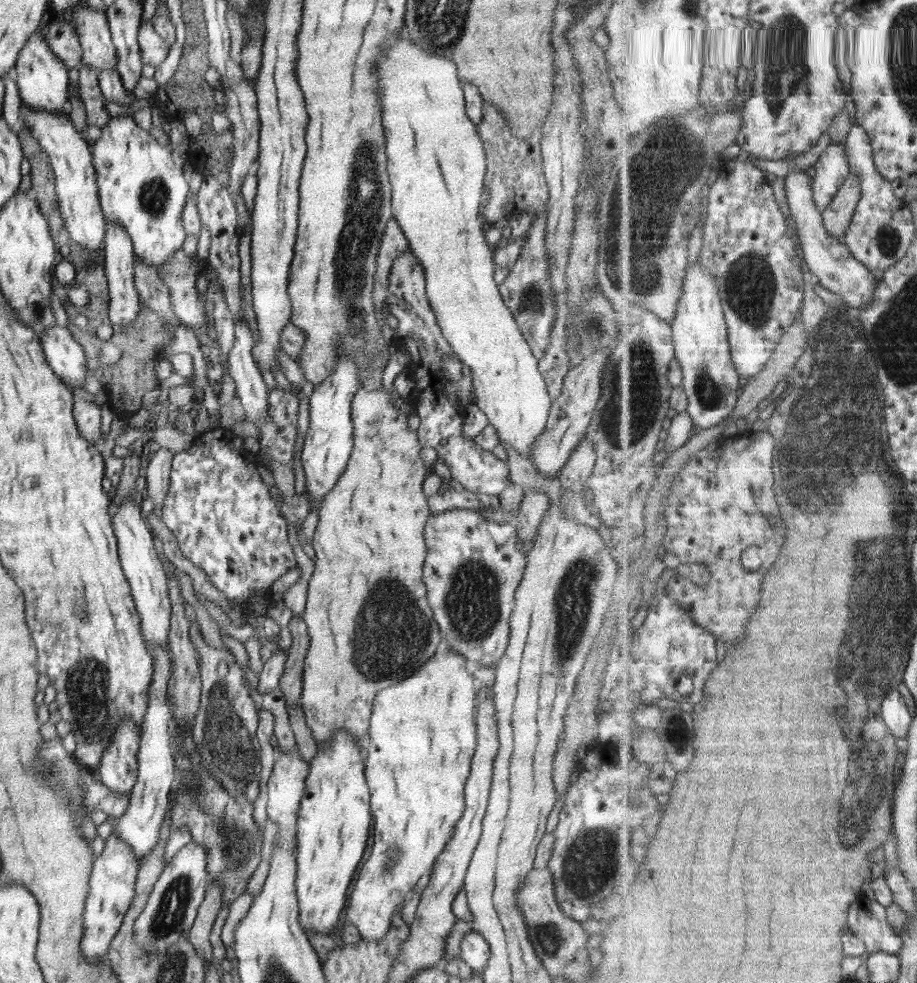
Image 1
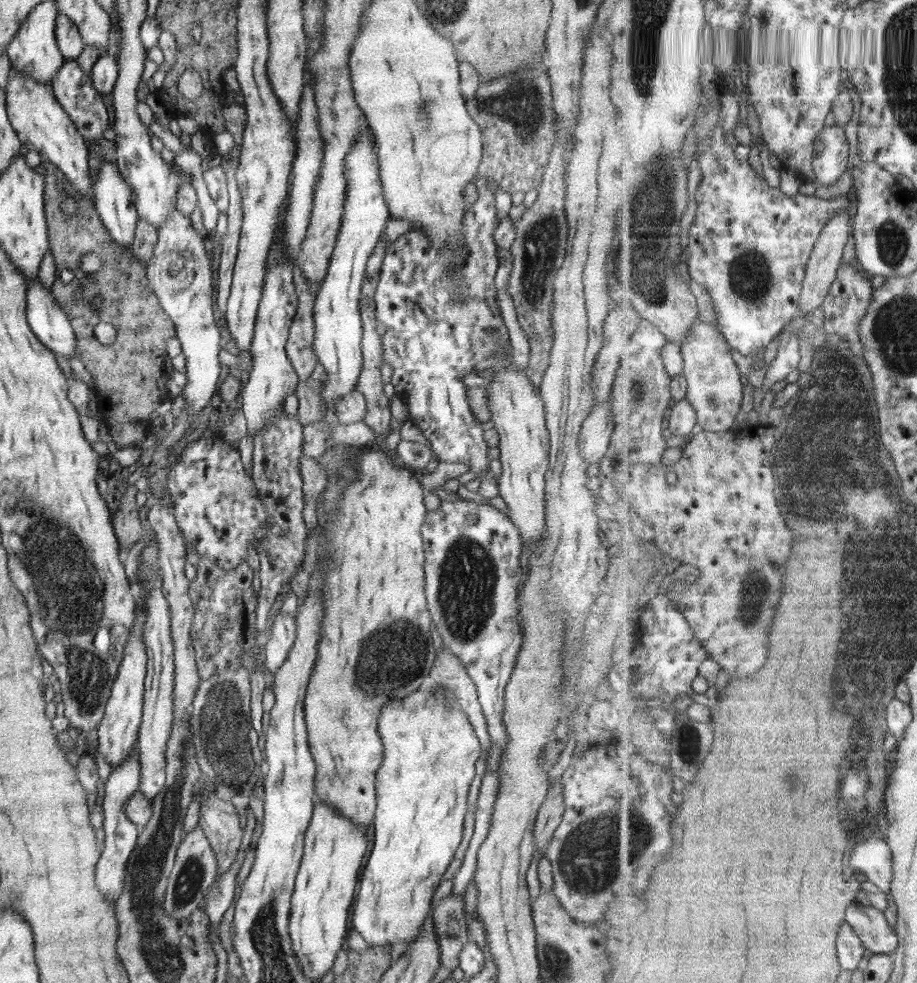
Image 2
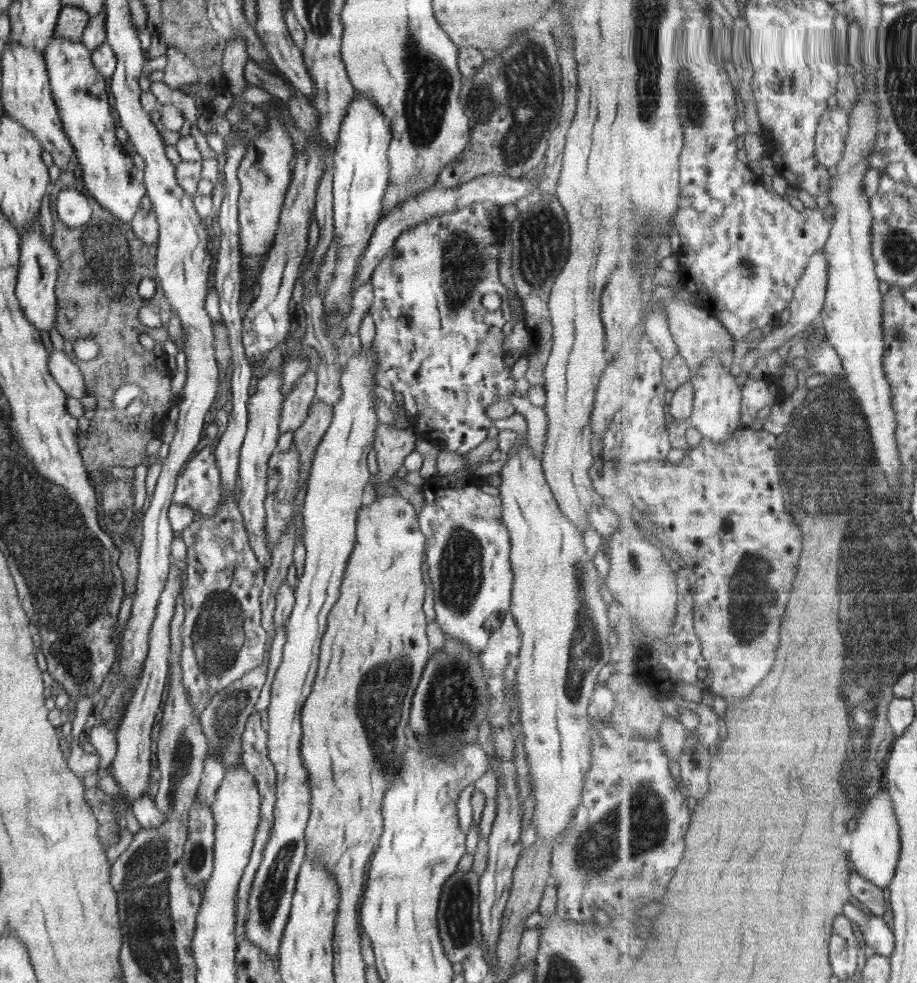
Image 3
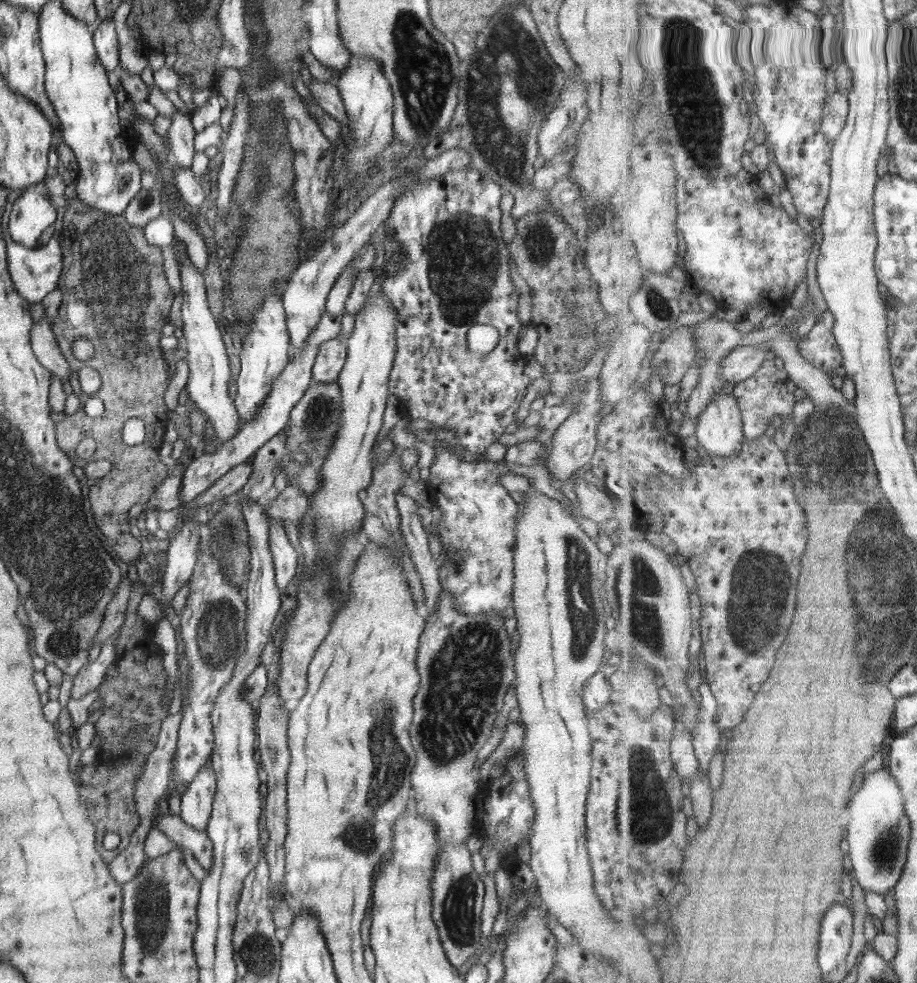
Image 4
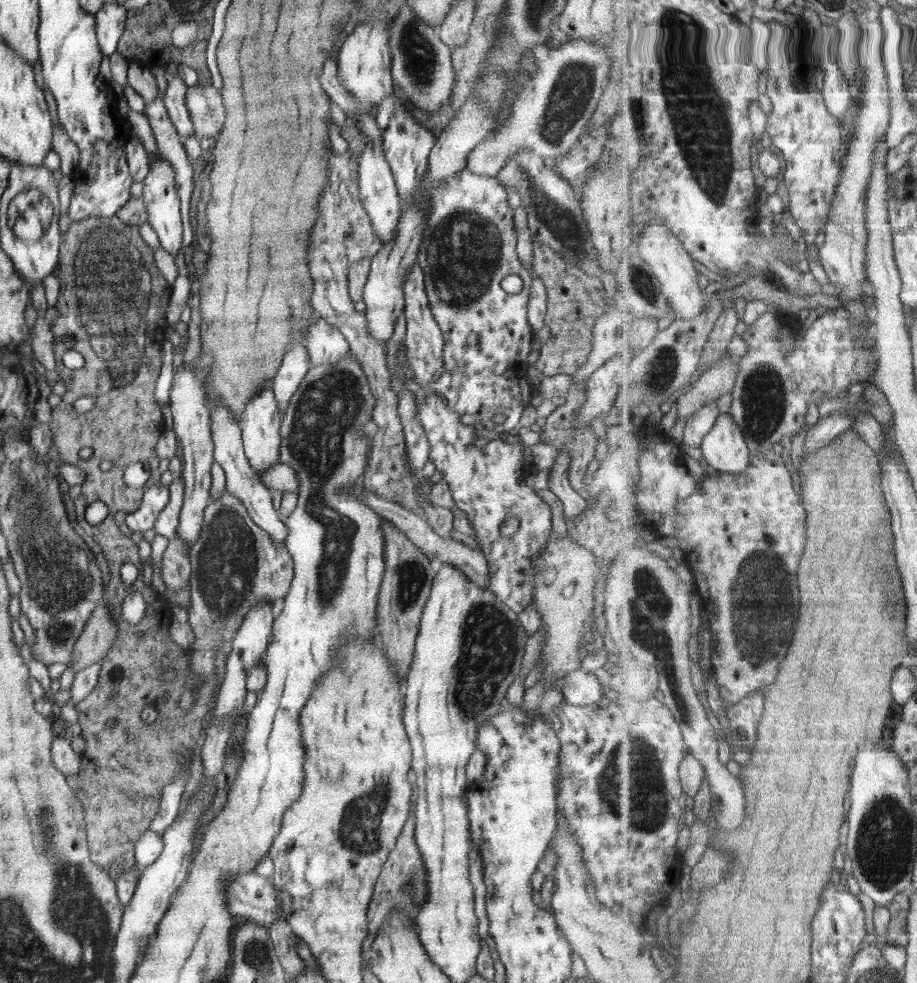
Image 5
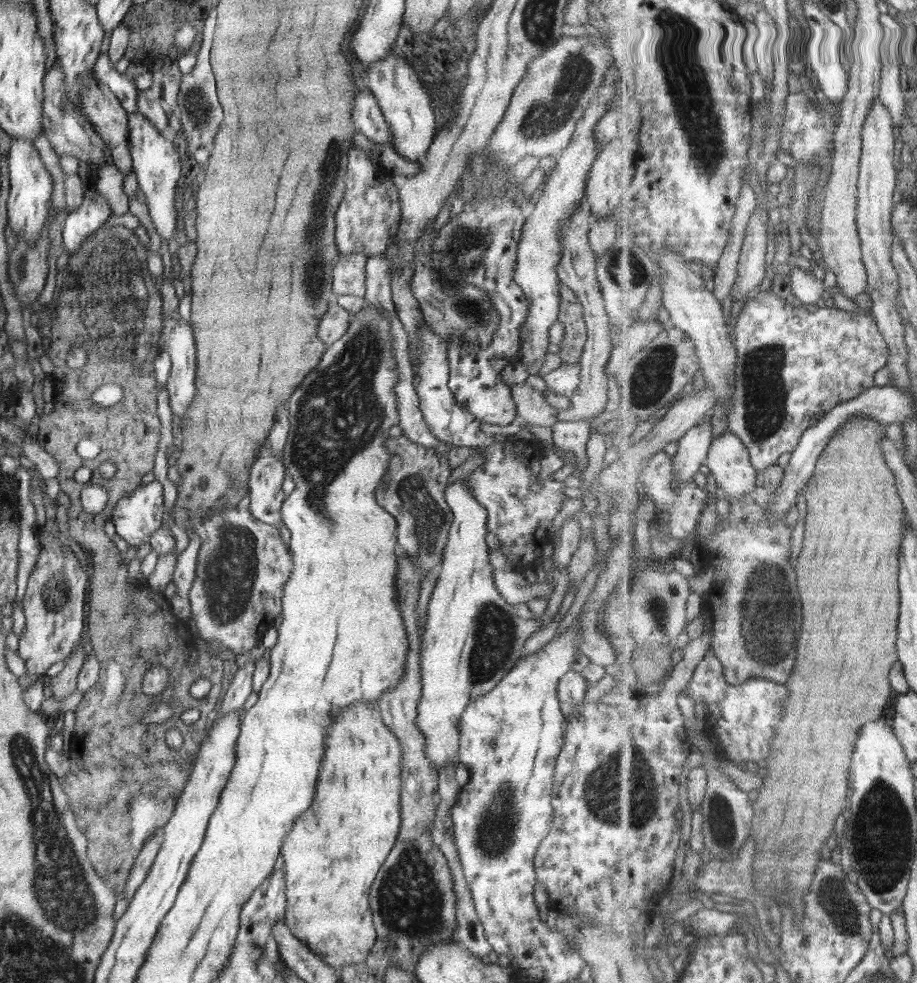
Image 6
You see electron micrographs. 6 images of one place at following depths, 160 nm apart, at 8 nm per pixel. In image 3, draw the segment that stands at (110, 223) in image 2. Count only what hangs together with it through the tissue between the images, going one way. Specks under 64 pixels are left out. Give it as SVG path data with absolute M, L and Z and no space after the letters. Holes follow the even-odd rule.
M52 36L43 60L46 64L52 97L58 107L63 129L74 147L74 155L76 155L83 172L81 179L83 191L88 196L92 196L101 207L110 211L112 215L116 215L118 219L125 223L130 222L138 210L142 197L146 195L146 187L142 183L140 170L136 169L133 159L123 151L124 146L116 137L116 120L110 111L106 80L96 72L96 67L92 64L91 52L88 52L88 48L82 44L82 41L68 42L58 36Z

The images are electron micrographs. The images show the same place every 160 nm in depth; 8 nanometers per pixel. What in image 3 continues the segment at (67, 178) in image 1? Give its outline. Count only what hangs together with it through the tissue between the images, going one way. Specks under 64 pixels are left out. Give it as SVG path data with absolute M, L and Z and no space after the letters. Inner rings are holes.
M10 37L2 54L1 86L3 110L32 132L39 140L42 150L52 156L53 163L60 169L68 171L80 166L74 155L74 147L63 129L58 107L52 97L46 64L40 52L36 52L34 48L14 44L14 40Z

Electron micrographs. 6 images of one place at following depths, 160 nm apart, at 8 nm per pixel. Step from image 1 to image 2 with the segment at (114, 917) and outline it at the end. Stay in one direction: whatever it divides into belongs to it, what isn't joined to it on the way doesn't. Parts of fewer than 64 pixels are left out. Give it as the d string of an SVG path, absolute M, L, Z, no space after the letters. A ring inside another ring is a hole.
M136 742L136 748L128 755L128 760L118 766L114 772L111 772L104 784L103 829L105 832L104 850L96 865L95 875L98 888L105 894L109 901L116 904L120 896L121 888L126 872L126 865L131 850L136 846L140 828L126 816L124 807L130 797L139 791L140 786L140 763L139 750Z

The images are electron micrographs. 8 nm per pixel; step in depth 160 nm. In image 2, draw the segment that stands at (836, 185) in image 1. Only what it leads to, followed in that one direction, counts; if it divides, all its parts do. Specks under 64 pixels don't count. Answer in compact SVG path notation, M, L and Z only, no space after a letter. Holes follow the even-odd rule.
M836 124L826 127L817 142L817 158L815 167L821 184L828 185L838 182L850 166L852 146L845 126Z

